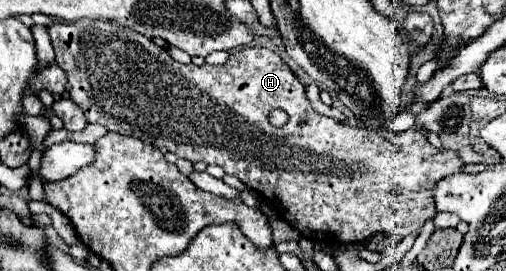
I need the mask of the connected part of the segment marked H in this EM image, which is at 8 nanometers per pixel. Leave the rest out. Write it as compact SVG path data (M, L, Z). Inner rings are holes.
M77 20L71 24L57 22L49 28L57 64L65 70L71 84L71 100L83 110L87 122L101 124L109 132L139 138L173 152L177 158L191 162L217 164L225 174L237 176L247 188L257 190L281 204L281 216L315 242L327 246L361 244L379 232L407 236L437 214L433 202L435 184L451 174L461 172L463 162L453 150L437 150L427 140L427 130L395 134L389 130L351 128L333 118L317 114L305 98L305 88L269 48L241 48L221 66L195 66L175 62L165 48L159 48L147 36L141 36L115 22ZM283 108L289 116L281 128L269 122L269 112ZM311 164L327 164L327 176L309 168Z

